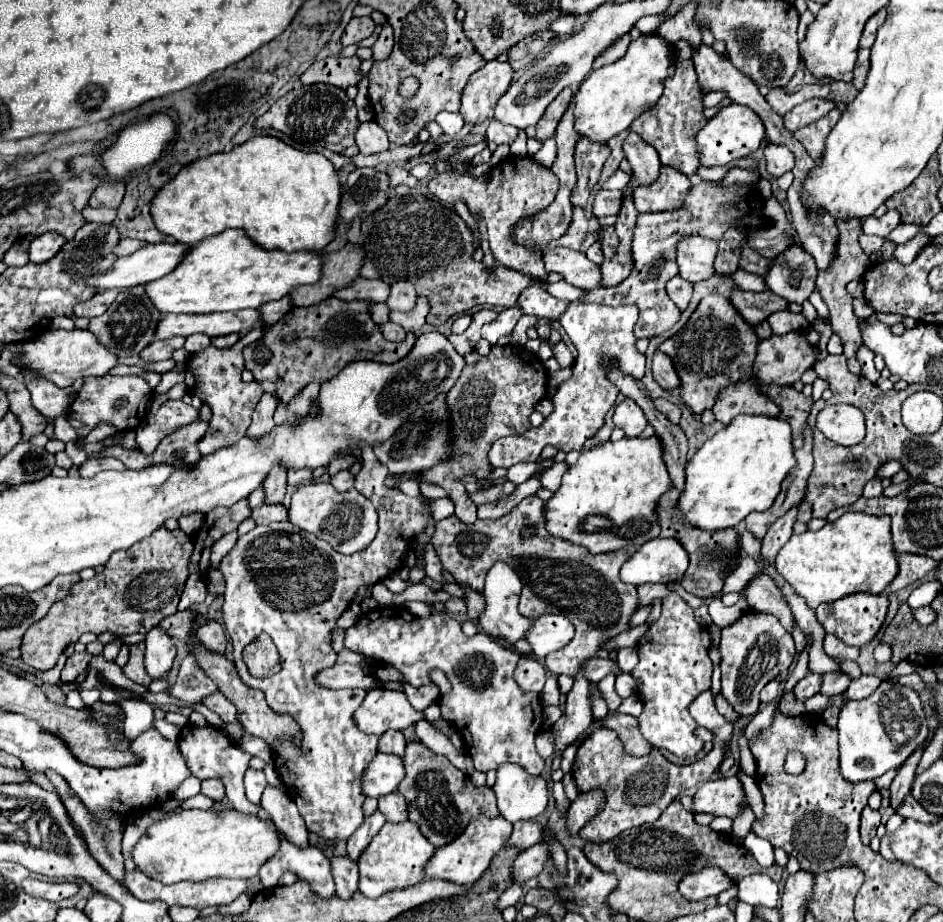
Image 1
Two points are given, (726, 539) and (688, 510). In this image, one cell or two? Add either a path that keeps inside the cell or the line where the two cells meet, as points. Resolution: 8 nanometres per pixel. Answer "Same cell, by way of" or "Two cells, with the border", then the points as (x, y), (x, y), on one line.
Two cells, with the border (681, 493), (675, 511), (675, 517), (678, 519), (678, 522), (685, 523), (689, 527), (701, 528), (701, 531), (740, 528)

